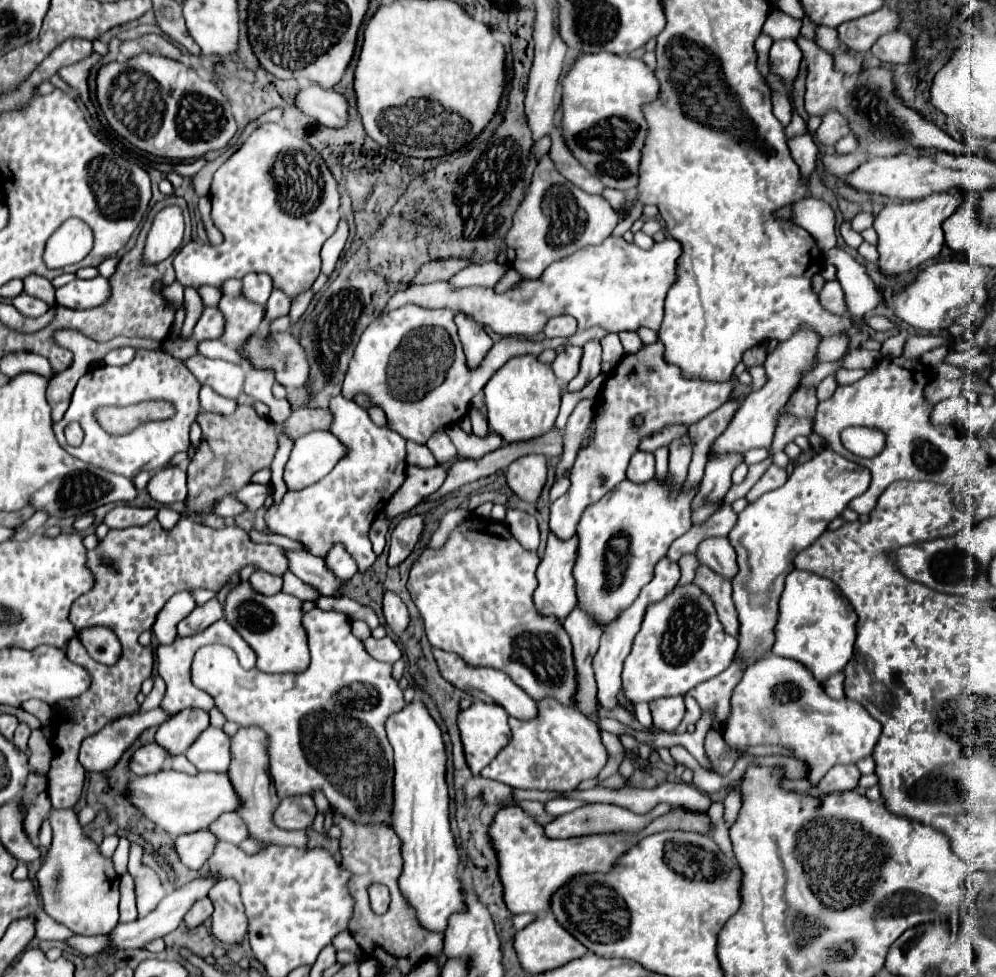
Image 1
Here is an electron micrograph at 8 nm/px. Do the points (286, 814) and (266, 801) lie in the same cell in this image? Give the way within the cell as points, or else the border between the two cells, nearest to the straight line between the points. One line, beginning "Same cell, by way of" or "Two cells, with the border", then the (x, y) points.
Two cells, with the border (280, 799), (280, 804), (278, 805), (277, 811), (274, 813), (275, 824), (279, 826), (279, 828), (282, 828), (283, 830), (306, 831)

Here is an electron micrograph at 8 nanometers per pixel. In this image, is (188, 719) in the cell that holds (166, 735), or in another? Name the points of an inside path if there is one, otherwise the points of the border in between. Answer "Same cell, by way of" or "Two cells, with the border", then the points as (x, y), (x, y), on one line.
Same cell, by way of (176, 725)

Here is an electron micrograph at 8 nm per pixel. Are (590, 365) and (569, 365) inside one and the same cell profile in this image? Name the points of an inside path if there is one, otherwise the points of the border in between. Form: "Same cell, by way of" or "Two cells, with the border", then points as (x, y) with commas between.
Two cells, with the border (567, 385), (579, 373), (580, 363), (583, 355), (582, 347)

